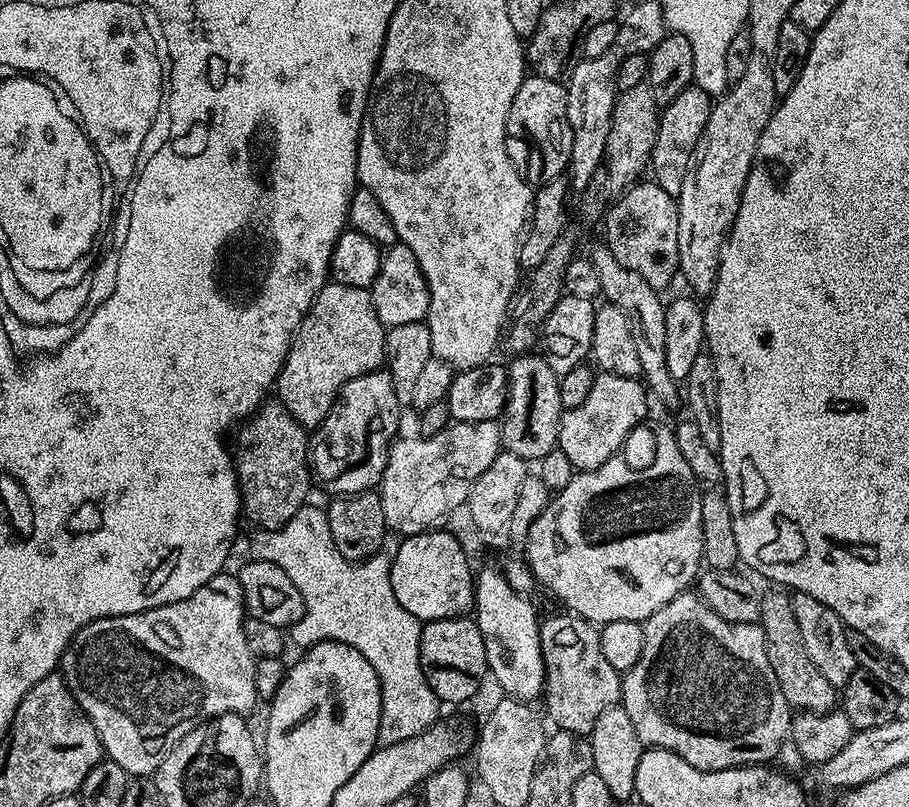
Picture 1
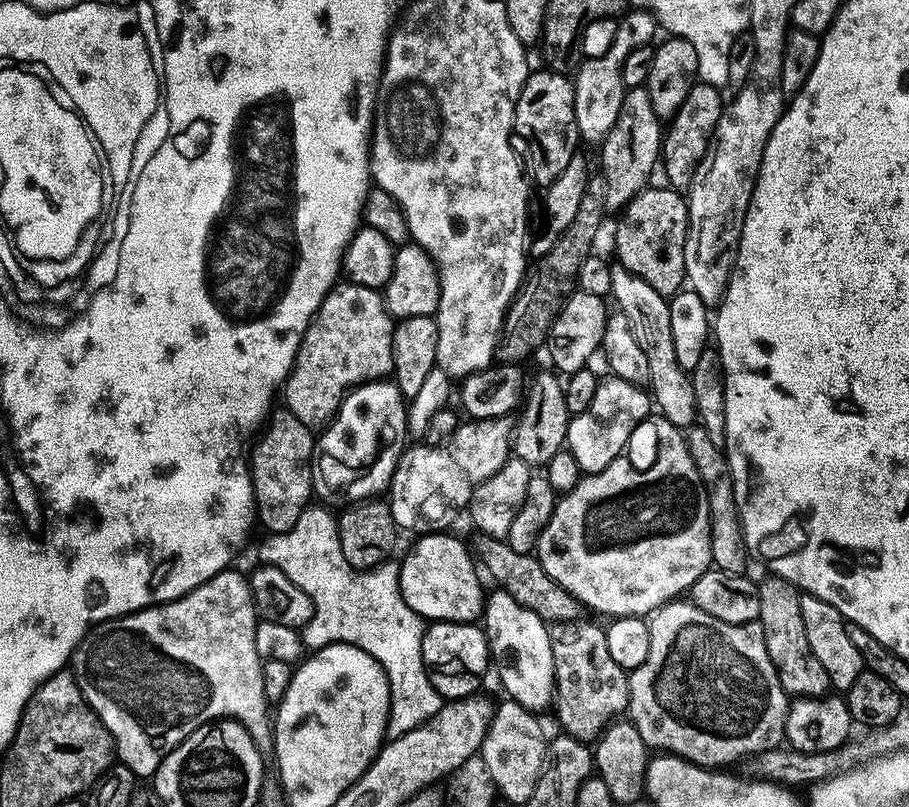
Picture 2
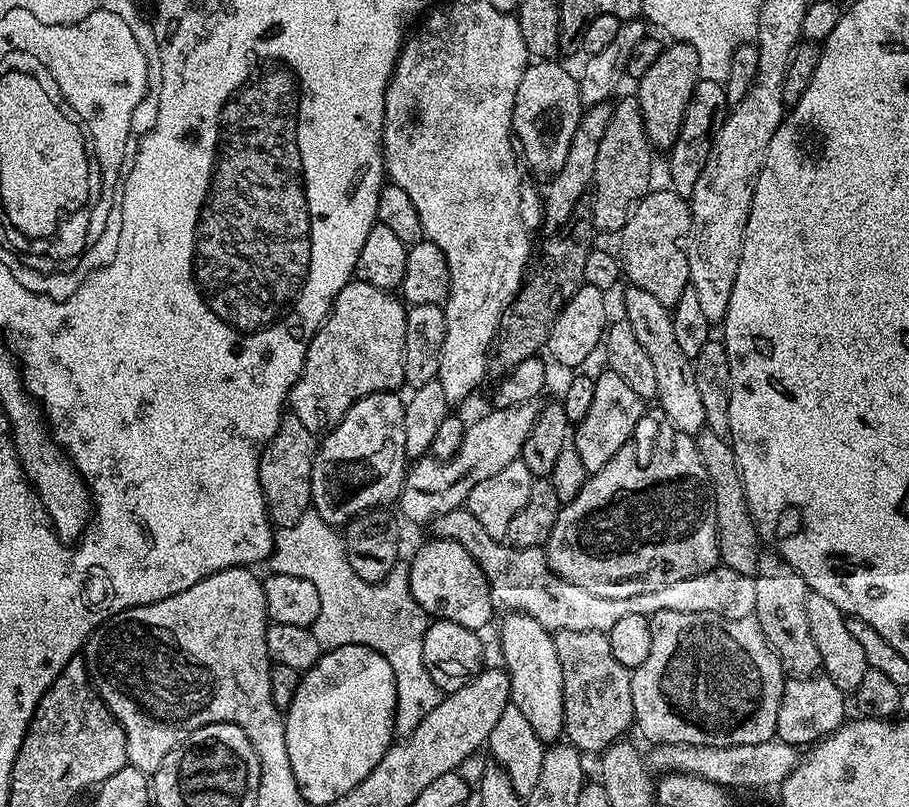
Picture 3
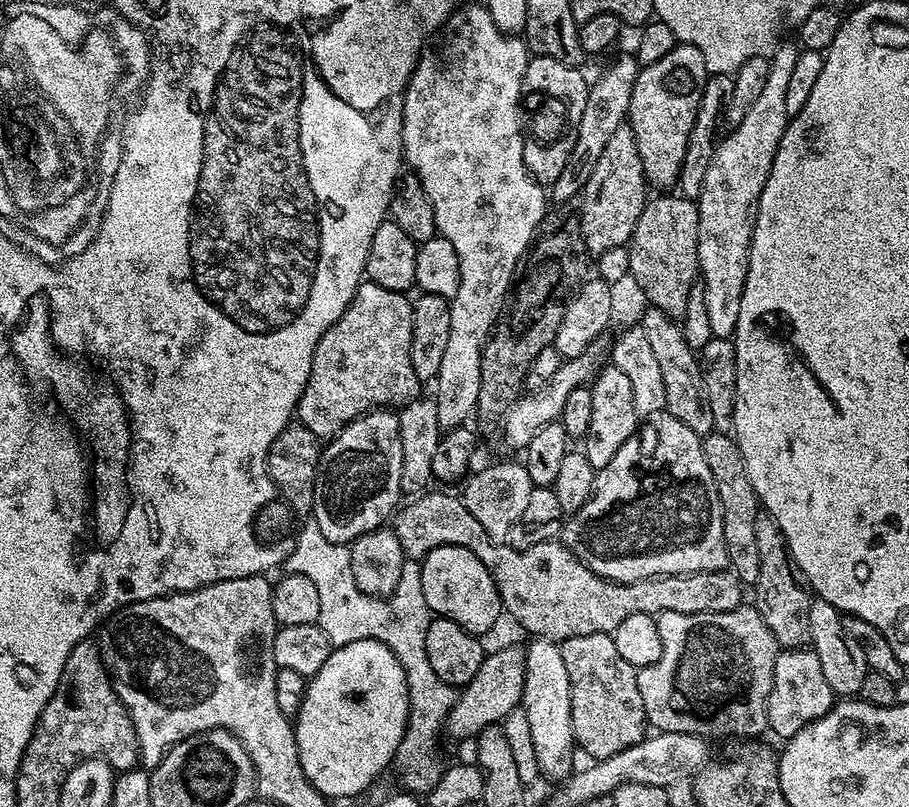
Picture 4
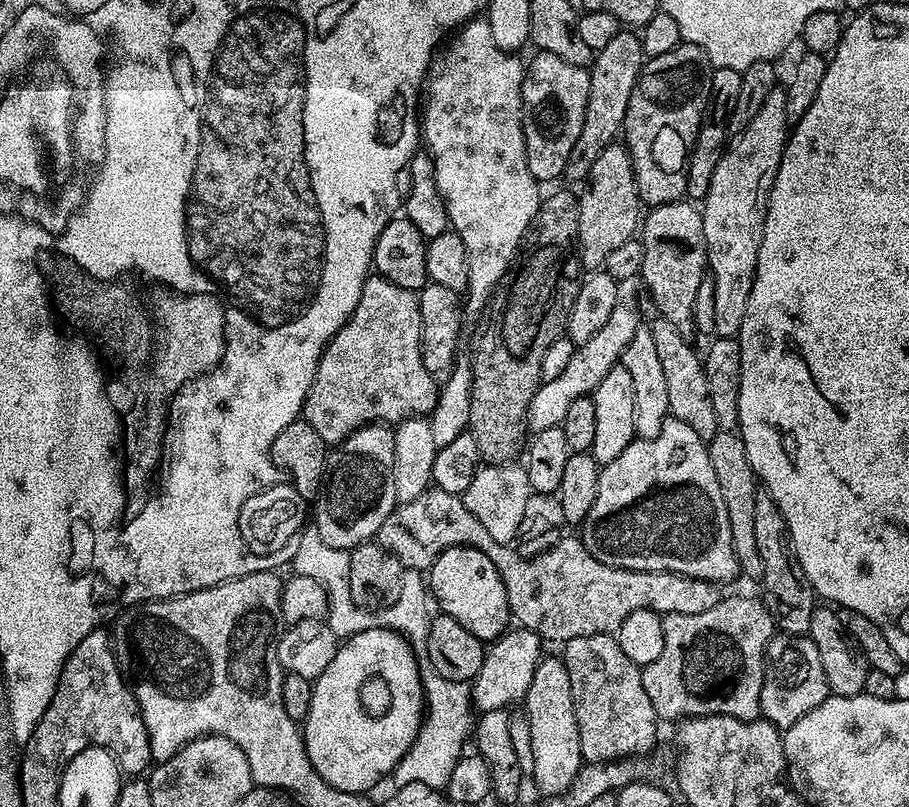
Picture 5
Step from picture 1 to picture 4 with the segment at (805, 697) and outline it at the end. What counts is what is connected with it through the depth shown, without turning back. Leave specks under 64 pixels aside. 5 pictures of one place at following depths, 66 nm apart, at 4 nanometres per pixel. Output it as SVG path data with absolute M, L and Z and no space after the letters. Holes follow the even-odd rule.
M762 514L754 522L754 531L758 541L758 555L762 561L758 582L754 585L754 592L756 592L754 606L762 614L762 622L770 626L770 634L774 634L777 645L781 649L808 648L812 643L810 606L814 593L809 588L808 580L802 574L800 567L792 561L786 538L776 521L771 516Z

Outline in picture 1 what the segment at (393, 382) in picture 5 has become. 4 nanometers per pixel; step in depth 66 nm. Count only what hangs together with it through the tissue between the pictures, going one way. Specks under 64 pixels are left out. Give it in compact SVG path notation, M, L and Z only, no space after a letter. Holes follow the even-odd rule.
M335 282L325 283L324 289L320 291L314 298L314 302L308 308L308 312L302 318L300 329L292 338L292 345L288 348L288 353L284 359L284 365L280 368L280 372L276 375L276 383L274 385L275 395L280 403L286 406L286 410L300 425L306 430L315 430L323 424L324 419L328 416L328 411L332 405L336 403L341 392L344 391L344 384L350 382L354 378L358 378L367 372L377 371L384 364L384 323L378 318L378 314L372 305L372 293L366 288L355 288L354 286L346 286L345 284L337 284Z

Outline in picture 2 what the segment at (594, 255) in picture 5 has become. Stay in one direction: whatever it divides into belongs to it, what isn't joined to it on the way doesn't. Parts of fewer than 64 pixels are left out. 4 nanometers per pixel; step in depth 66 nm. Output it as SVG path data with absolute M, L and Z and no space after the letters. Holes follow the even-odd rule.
M647 87L625 91L622 110L614 126L604 135L599 148L598 172L604 177L604 207L608 210L623 210L638 193L649 187L651 180L648 179L655 168L657 171L662 160L662 120L654 114L654 108L650 106Z

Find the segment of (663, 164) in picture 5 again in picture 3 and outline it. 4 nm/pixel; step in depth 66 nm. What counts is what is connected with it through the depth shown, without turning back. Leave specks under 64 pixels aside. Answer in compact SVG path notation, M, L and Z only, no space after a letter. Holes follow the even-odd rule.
M672 42L661 51L658 62L646 70L646 74L638 81L638 90L634 95L640 101L640 113L644 119L644 129L648 135L648 141L653 149L671 149L672 143L678 138L684 111L694 94L694 86L700 74L698 66L698 54L694 46Z

